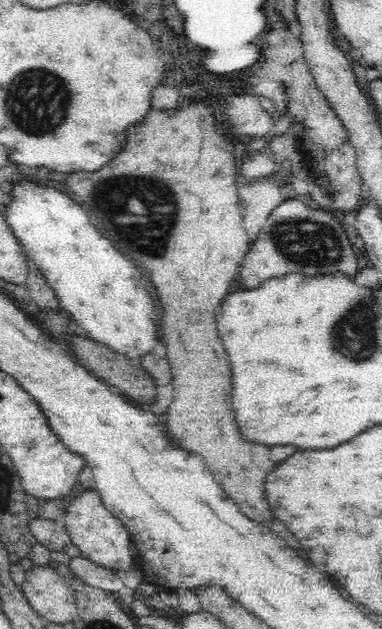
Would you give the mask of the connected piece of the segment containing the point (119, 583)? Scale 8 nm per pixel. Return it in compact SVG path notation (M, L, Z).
M72 557L69 563L69 570L80 580L89 586L101 589L109 594L117 594L123 588L123 580L116 571L94 564L84 557Z

